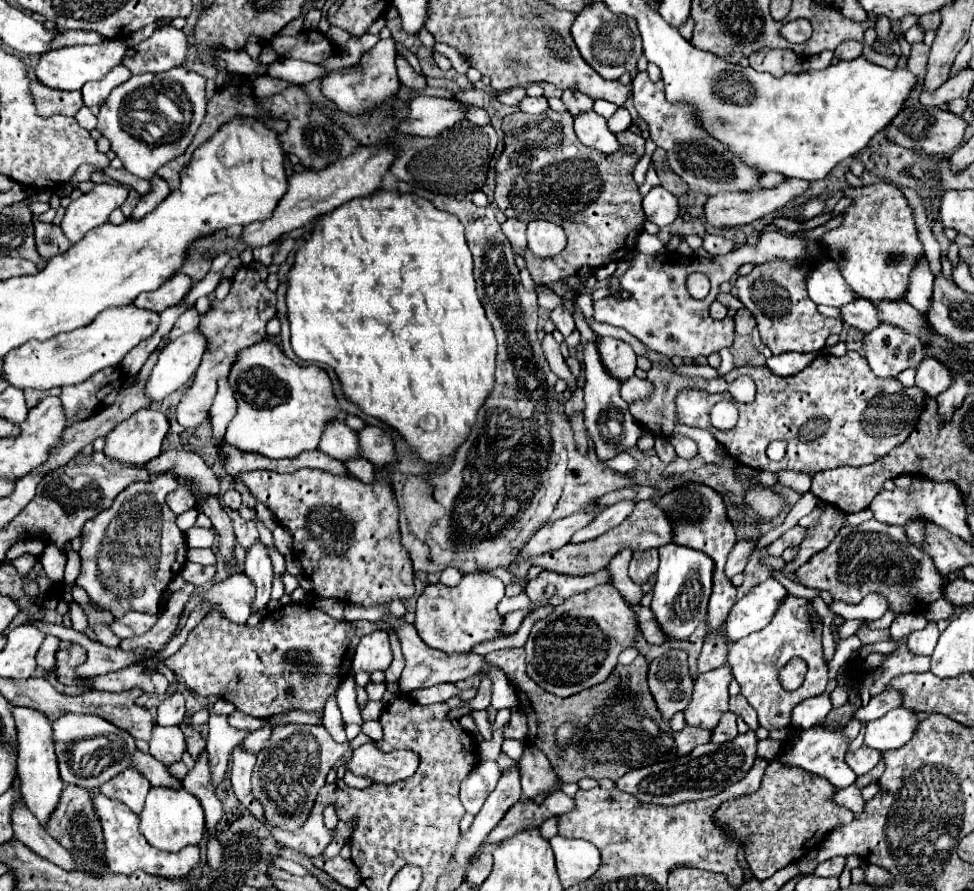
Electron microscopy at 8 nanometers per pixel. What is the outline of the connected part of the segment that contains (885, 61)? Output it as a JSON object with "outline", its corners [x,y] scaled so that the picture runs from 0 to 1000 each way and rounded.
{"outline":[[[887,49],[887,63],[895,70],[895,72],[901,72],[901,74],[908,74],[912,79],[918,79],[920,72],[922,72],[922,63],[918,61],[901,61],[895,52]]]}

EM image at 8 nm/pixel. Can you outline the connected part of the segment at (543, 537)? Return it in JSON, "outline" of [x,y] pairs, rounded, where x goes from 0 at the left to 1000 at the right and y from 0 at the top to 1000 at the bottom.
{"outline":[[[591,575],[587,579],[581,579],[571,586],[559,588],[538,613],[536,624],[540,622],[556,622],[569,615],[575,615],[585,608],[585,602],[595,595],[600,588],[606,588],[610,584],[608,575]]]}

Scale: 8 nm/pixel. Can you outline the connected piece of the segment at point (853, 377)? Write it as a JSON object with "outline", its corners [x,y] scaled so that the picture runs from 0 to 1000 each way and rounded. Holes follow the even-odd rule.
{"outline":[[[871,393],[862,402],[844,397],[838,404],[834,404],[834,409],[830,409],[823,418],[819,418],[815,422],[797,422],[797,420],[791,418],[789,411],[754,413],[752,418],[745,420],[745,429],[752,429],[762,420],[768,420],[776,429],[778,440],[776,440],[776,449],[772,453],[756,451],[760,469],[758,469],[758,476],[752,483],[741,485],[741,483],[737,483],[729,476],[729,458],[735,451],[741,451],[741,449],[752,451],[754,447],[749,444],[749,440],[727,442],[727,440],[719,440],[719,438],[702,438],[694,447],[696,471],[700,476],[723,480],[723,483],[731,485],[733,492],[747,505],[747,510],[756,519],[764,519],[772,525],[793,527],[793,530],[819,527],[819,530],[836,532],[840,527],[852,527],[852,525],[858,525],[858,523],[889,523],[889,521],[895,521],[903,512],[912,510],[916,503],[924,501],[934,489],[934,485],[940,480],[940,476],[945,471],[945,465],[951,460],[951,447],[953,447],[951,440],[947,440],[943,433],[930,435],[920,424],[918,426],[903,426],[893,415],[891,404],[877,393]],[[795,494],[805,494],[809,498],[807,512],[801,519],[793,519],[786,512],[786,503]]]}

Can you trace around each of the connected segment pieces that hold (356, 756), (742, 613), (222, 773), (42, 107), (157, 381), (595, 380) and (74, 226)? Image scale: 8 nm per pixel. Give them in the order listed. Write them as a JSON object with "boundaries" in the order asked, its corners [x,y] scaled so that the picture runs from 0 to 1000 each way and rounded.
{"boundaries":[[[[378,833],[363,842],[357,862],[372,873],[380,873],[384,880],[405,880],[423,871],[429,862],[429,848],[421,842],[392,844],[384,833]]],[[[789,649],[786,653],[770,662],[762,673],[752,680],[752,687],[745,694],[747,718],[756,721],[772,709],[786,705],[807,669],[809,662],[795,649]]],[[[224,786],[216,795],[216,808],[214,808],[216,822],[214,822],[214,831],[211,831],[214,833],[211,844],[214,844],[214,857],[216,857],[220,882],[230,878],[240,837],[257,824],[255,819],[242,819],[232,810],[232,806],[238,797],[240,797],[240,790],[236,790],[232,786]]],[[[29,76],[29,88],[31,88],[31,105],[35,110],[39,130],[57,130],[62,126],[66,130],[78,130],[78,126],[86,119],[82,103],[66,103],[45,97],[37,88],[35,76]]],[[[205,370],[191,373],[170,386],[150,431],[150,440],[156,451],[168,449],[183,435],[187,435],[193,426],[197,426],[201,413],[207,406],[211,388],[214,379]]],[[[606,382],[600,388],[600,420],[602,420],[602,431],[600,431],[600,451],[602,451],[600,476],[602,476],[604,485],[610,492],[614,514],[618,519],[622,519],[624,514],[630,514],[632,510],[637,510],[643,503],[651,501],[655,496],[655,492],[659,489],[659,485],[657,485],[657,478],[653,476],[653,471],[647,467],[645,451],[641,451],[637,447],[639,429],[632,422],[628,422],[622,415],[622,411],[618,409],[612,382]]],[[[99,207],[90,218],[72,227],[62,256],[72,272],[80,272],[90,258],[109,249],[113,238],[125,231],[129,220],[131,211],[125,207]]]]}

